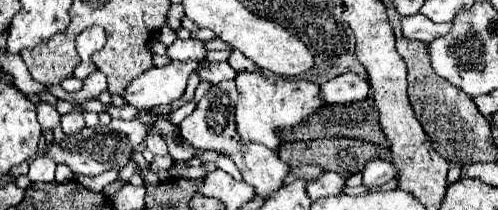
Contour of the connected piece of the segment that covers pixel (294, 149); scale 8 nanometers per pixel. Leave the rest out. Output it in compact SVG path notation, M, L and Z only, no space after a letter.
M323 138L323 140L311 140L311 142L281 142L279 158L291 168L303 166L303 164L315 164L315 166L321 166L323 170L339 172L343 178L349 178L351 174L361 172L369 160L375 160L375 158L391 160L391 154L387 152L385 156L379 152L377 146L363 140L359 142L359 140L349 140L349 138Z

